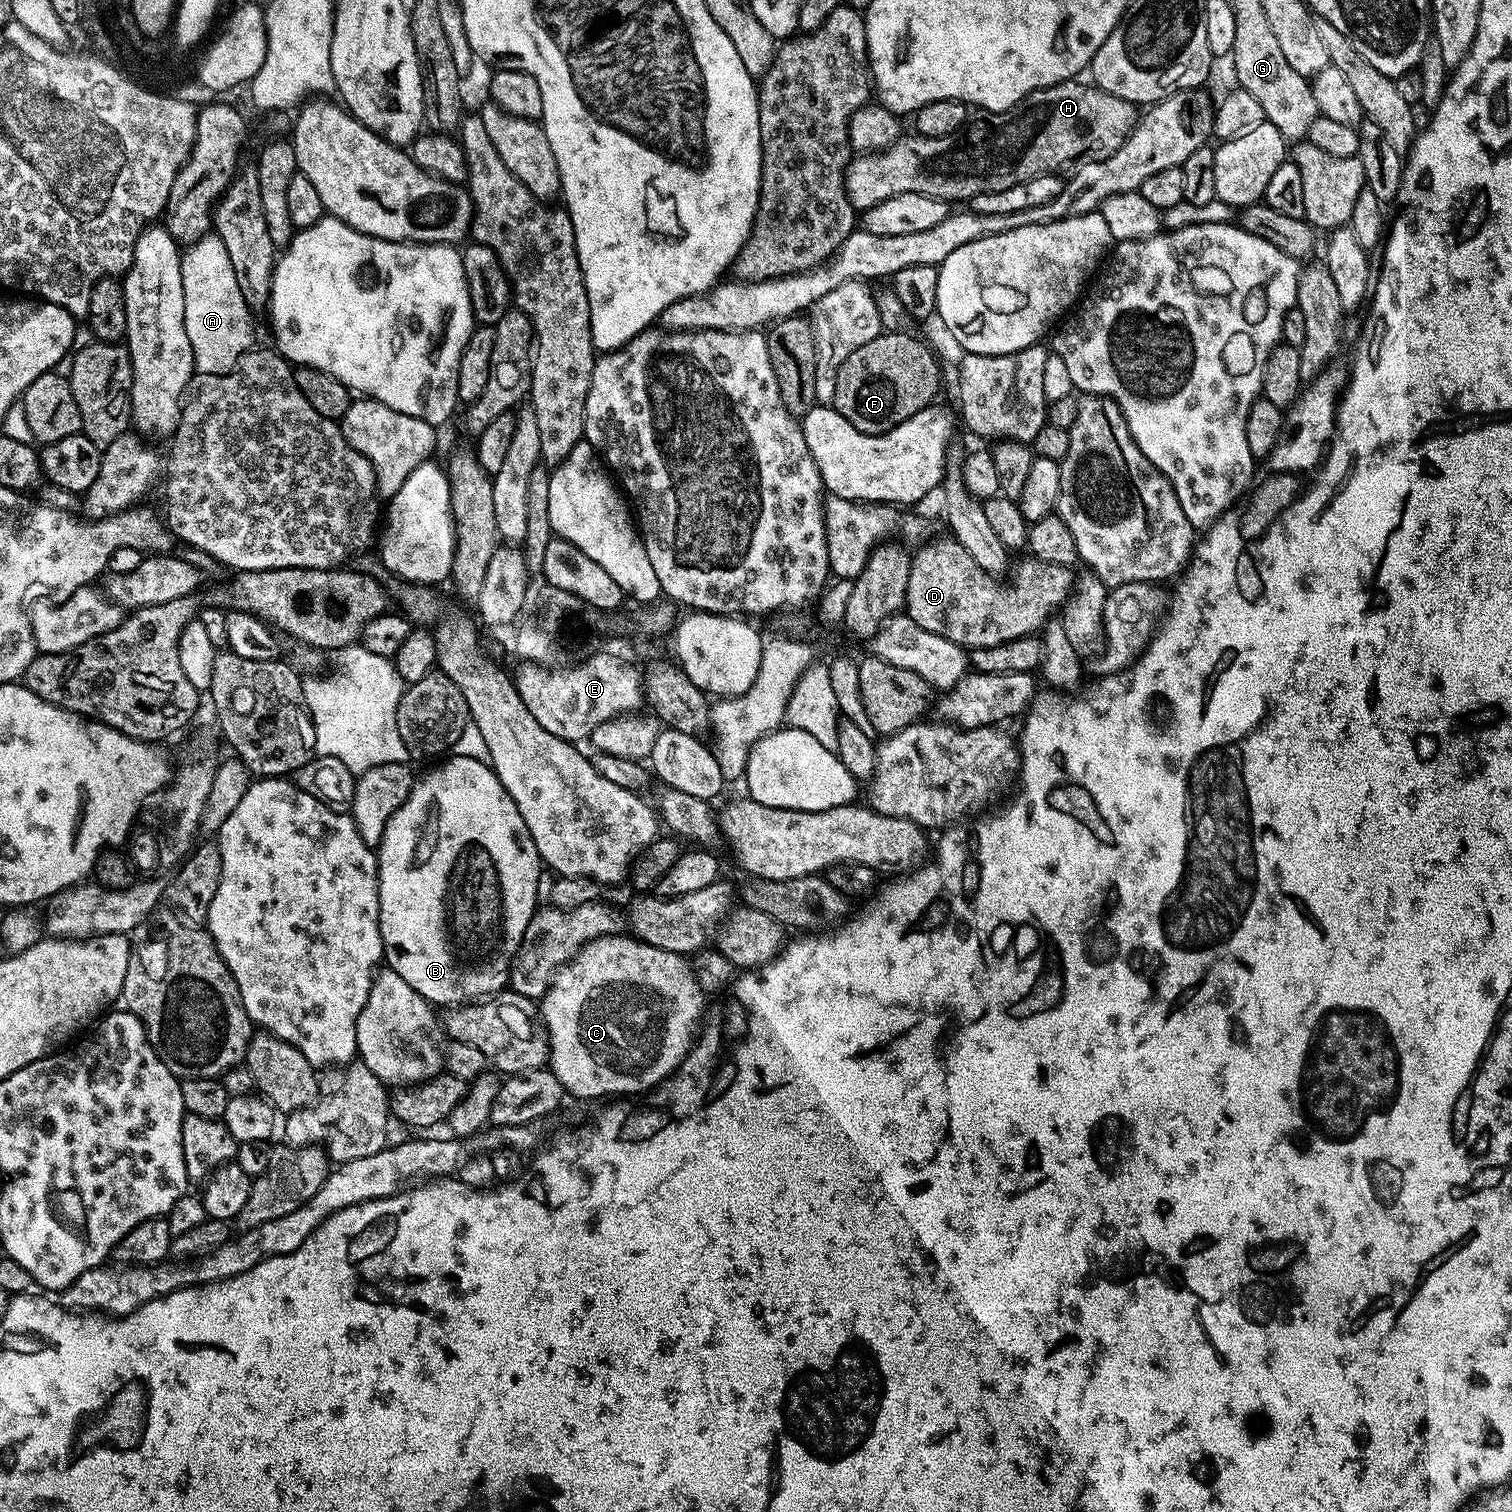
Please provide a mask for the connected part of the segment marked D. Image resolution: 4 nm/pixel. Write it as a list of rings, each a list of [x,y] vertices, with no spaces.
[[[937,535],[929,539],[923,546],[915,549],[910,566],[910,582],[906,586],[906,615],[918,622],[922,630],[930,630],[930,634],[938,634],[950,642],[960,645],[965,650],[998,646],[1010,642],[1014,638],[1031,636],[1039,633],[1049,620],[1053,619],[1068,602],[1072,595],[1074,572],[1069,566],[1047,564],[1035,558],[1027,558],[1011,573],[1012,584],[1000,585],[995,576],[986,574],[970,554],[951,535]]]

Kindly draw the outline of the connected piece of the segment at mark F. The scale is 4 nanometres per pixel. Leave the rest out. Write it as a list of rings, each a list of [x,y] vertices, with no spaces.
[[[881,331],[866,346],[858,346],[842,362],[832,404],[852,425],[863,432],[888,432],[906,422],[918,410],[937,399],[940,364],[936,356],[911,331]]]

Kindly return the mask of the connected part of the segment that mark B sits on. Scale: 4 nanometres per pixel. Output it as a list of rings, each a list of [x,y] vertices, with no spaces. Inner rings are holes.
[[[453,755],[451,758],[445,759],[441,768],[432,768],[424,777],[417,779],[413,783],[410,794],[406,798],[406,802],[402,802],[400,809],[390,818],[390,822],[386,822],[386,830],[380,839],[378,849],[378,863],[376,865],[376,876],[380,879],[380,933],[382,934],[382,946],[384,947],[383,963],[387,967],[393,968],[404,981],[414,990],[418,990],[418,994],[422,994],[422,998],[427,1000],[433,1006],[459,1006],[461,1004],[471,1004],[475,1001],[494,996],[498,992],[505,991],[508,984],[508,972],[512,968],[512,959],[516,957],[516,951],[520,948],[520,943],[524,941],[526,934],[526,926],[530,926],[530,918],[536,913],[538,901],[536,895],[540,892],[540,868],[542,869],[542,861],[538,850],[534,846],[534,838],[530,838],[530,830],[526,830],[526,822],[522,822],[522,814],[518,814],[518,806],[514,802],[514,798],[510,798],[510,794],[506,794],[506,786],[502,786],[502,782],[496,776],[491,764],[483,760],[475,760],[474,758],[466,758],[465,756]]]

